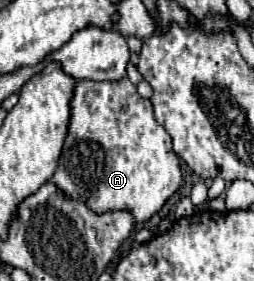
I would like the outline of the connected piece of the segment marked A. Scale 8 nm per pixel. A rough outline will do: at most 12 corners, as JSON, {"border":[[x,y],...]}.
{"border":[[125,77],[79,81],[49,179],[137,223],[179,157]]}

